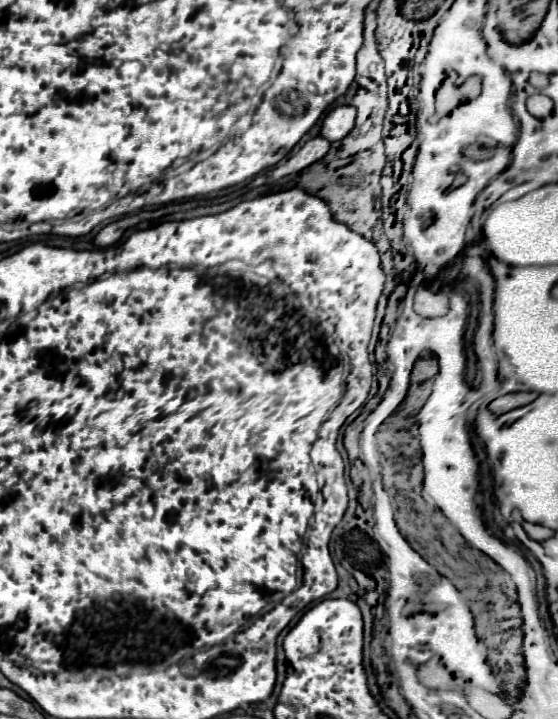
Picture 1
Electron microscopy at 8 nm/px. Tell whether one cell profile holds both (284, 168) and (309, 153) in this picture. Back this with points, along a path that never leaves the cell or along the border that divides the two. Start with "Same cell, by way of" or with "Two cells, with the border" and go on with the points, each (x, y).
Same cell, by way of (299, 165)

